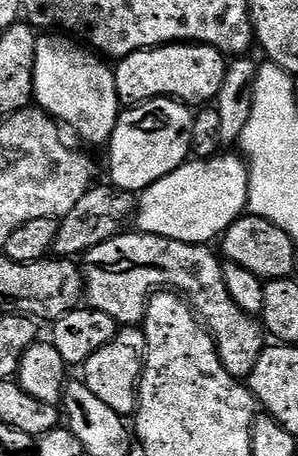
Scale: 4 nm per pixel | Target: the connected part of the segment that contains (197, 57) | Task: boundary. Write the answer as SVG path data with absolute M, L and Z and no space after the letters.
M170 44L152 50L137 50L116 63L113 75L122 107L128 108L153 98L176 98L178 102L209 104L223 88L226 55L204 44Z

